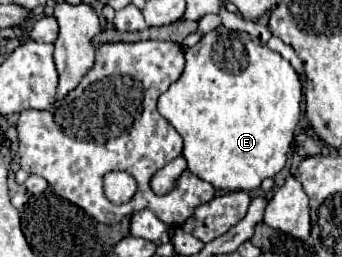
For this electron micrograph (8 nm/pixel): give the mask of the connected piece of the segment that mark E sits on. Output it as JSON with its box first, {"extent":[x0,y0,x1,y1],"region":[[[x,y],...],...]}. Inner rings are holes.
{"extent":[159,27,303,191],"region":[[[217,27],[215,31],[211,33],[205,33],[203,39],[185,51],[185,69],[181,73],[181,77],[171,83],[171,87],[159,97],[159,113],[175,127],[175,131],[181,135],[183,139],[183,157],[187,159],[187,165],[189,165],[189,171],[211,183],[215,189],[221,189],[221,191],[255,191],[261,187],[261,181],[265,177],[275,177],[283,165],[285,165],[285,159],[287,159],[287,151],[291,147],[291,141],[293,141],[293,133],[295,133],[295,127],[301,119],[301,101],[303,101],[303,91],[301,91],[301,79],[297,75],[297,71],[291,67],[289,61],[285,61],[279,53],[271,51],[265,43],[261,43],[259,39],[255,37],[249,37],[247,33],[237,33],[237,31],[231,31],[227,27]]]}

